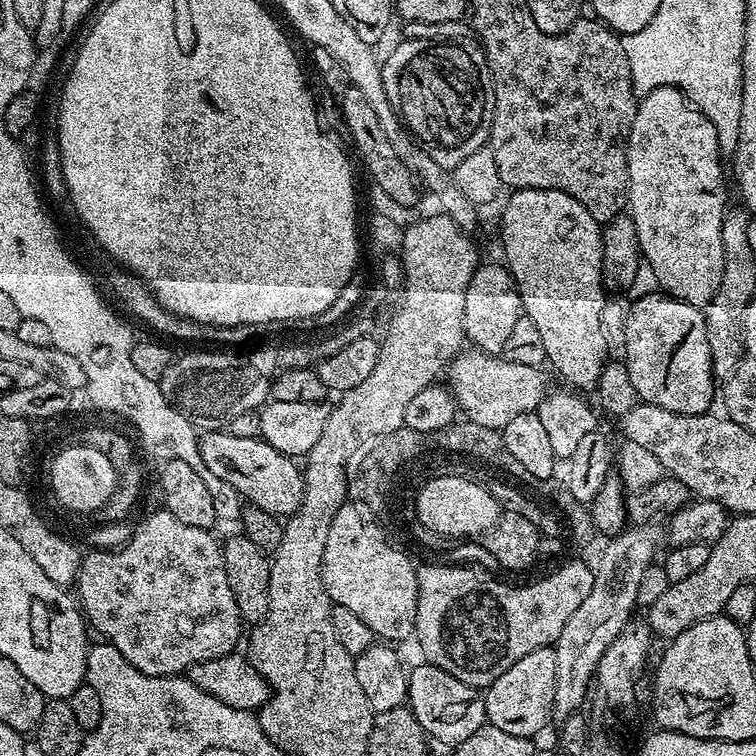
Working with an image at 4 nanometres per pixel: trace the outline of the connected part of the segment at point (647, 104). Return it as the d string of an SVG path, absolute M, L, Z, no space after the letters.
M655 88L639 101L628 135L627 207L638 230L643 259L654 270L660 288L676 300L697 306L709 304L722 282L726 164L720 159L722 153L716 127L699 108L690 103L679 88Z

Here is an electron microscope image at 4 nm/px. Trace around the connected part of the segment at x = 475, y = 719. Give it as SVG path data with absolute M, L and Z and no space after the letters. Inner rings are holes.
M420 662L416 669L408 672L406 704L433 741L441 740L449 746L466 742L474 730L483 728L486 723L483 695L466 682L454 678L454 674L446 674L446 670L427 662Z

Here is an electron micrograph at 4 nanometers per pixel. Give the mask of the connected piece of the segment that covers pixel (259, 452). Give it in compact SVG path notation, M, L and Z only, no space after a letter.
M208 432L205 436L203 433L199 441L207 475L225 480L234 491L245 496L247 503L257 504L274 518L287 518L300 508L304 478L301 465L293 457L283 456L256 434L235 436L232 432Z

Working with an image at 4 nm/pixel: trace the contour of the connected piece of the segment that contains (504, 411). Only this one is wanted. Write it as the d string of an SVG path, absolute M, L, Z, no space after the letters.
M464 350L450 361L446 368L447 387L452 393L455 405L467 419L478 422L478 426L490 426L503 430L506 423L518 414L535 412L546 397L550 385L541 367L524 365L508 361L503 355L479 350Z

